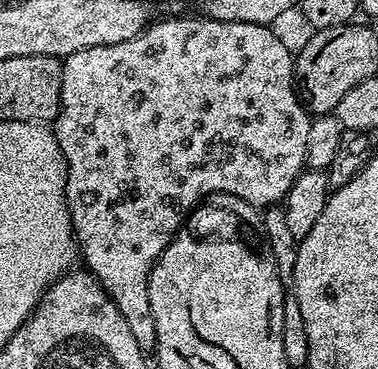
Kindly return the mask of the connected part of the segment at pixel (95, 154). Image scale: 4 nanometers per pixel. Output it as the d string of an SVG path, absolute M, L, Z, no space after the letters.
M164 19L153 21L144 32L130 41L118 45L102 45L94 49L82 49L63 60L62 101L60 111L54 120L54 138L62 149L62 157L68 166L66 177L66 197L70 209L72 234L76 236L79 258L89 275L93 275L102 289L118 305L118 313L126 317L138 349L145 353L156 350L156 322L150 305L150 273L158 257L170 245L170 241L180 230L186 216L205 197L219 193L224 197L241 199L257 209L267 209L279 204L294 185L306 164L306 132L310 129L310 115L306 110L298 88L294 82L294 55L272 32L271 26L262 23L227 23L217 19Z

